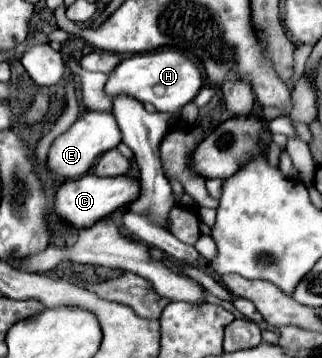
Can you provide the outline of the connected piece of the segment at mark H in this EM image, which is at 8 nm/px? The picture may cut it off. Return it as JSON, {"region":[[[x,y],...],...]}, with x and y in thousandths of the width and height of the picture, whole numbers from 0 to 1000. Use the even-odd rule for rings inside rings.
{"region":[[[488,140],[469,151],[419,151],[382,162],[339,207],[326,263],[339,274],[382,263],[432,279],[438,291],[463,285],[494,313],[550,313],[606,274],[624,235],[630,235],[630,201],[581,156],[543,140]]]}

